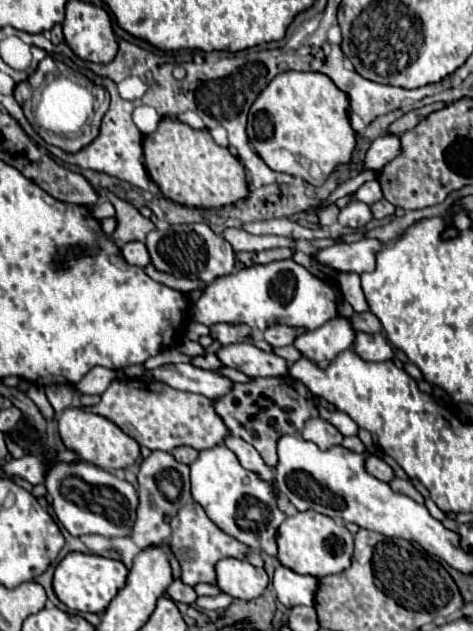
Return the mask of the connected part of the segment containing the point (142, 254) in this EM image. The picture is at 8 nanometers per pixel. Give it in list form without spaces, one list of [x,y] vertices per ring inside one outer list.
[[[126,242],[122,248],[120,248],[124,260],[128,264],[134,264],[134,266],[146,266],[150,264],[150,256],[148,256],[148,250],[142,242]]]

